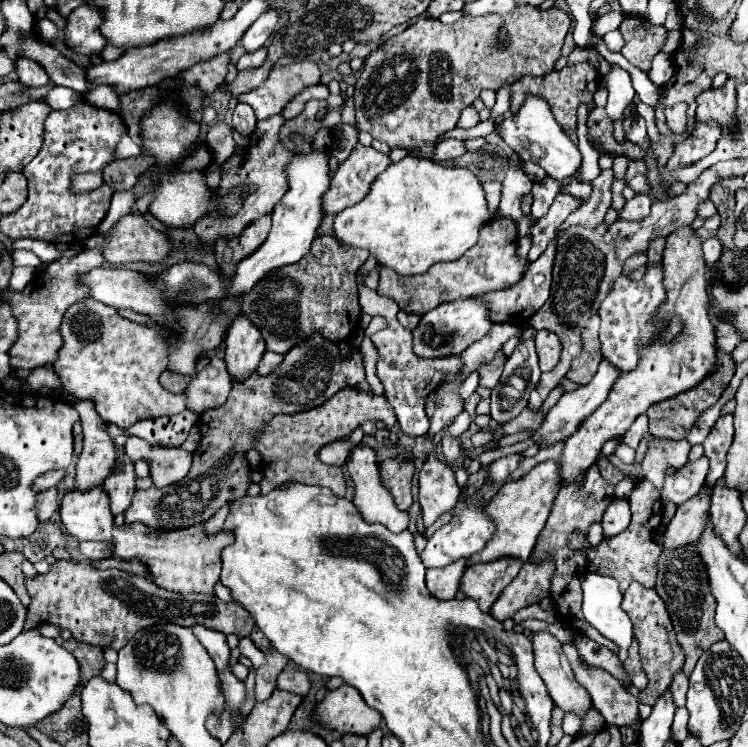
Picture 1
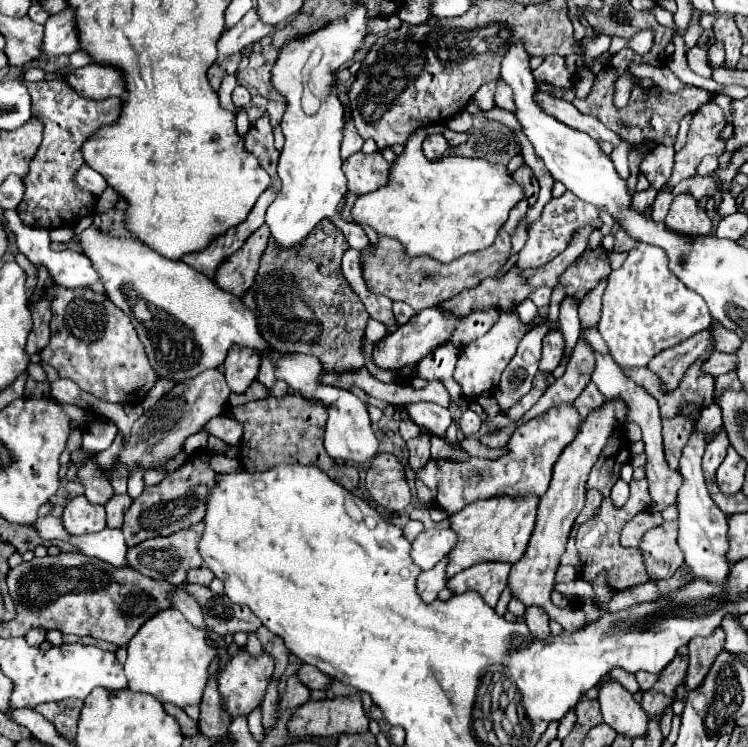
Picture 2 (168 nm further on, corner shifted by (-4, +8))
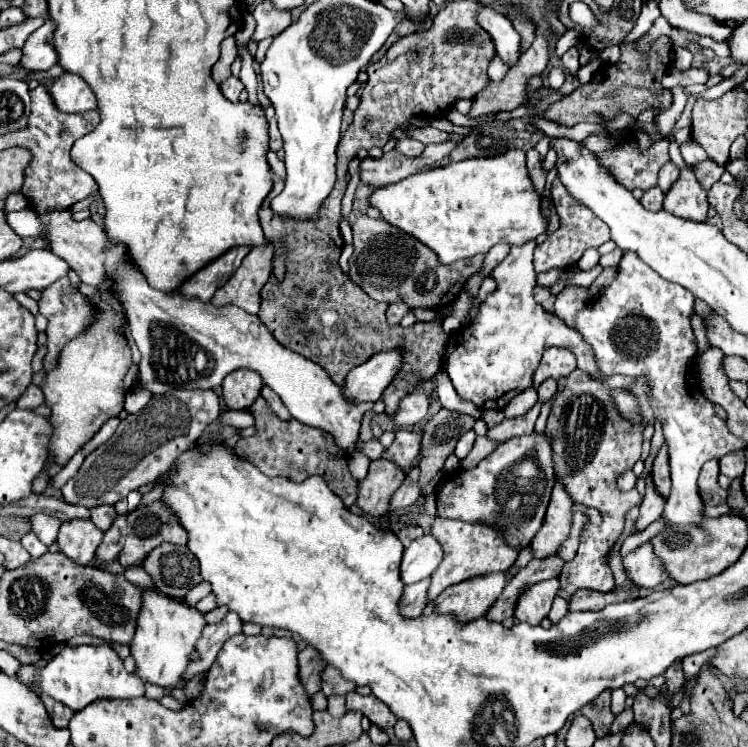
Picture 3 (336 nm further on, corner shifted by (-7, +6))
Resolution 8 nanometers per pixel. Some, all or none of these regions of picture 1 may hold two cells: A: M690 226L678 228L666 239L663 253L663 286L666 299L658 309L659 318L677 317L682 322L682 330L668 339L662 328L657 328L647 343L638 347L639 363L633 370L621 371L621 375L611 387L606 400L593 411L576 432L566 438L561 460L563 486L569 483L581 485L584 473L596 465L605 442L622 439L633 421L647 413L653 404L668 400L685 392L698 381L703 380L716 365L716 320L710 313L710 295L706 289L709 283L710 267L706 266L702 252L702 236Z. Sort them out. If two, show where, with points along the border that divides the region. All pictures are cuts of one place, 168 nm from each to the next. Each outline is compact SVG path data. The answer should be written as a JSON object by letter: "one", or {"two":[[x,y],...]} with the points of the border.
{"A":"one"}

